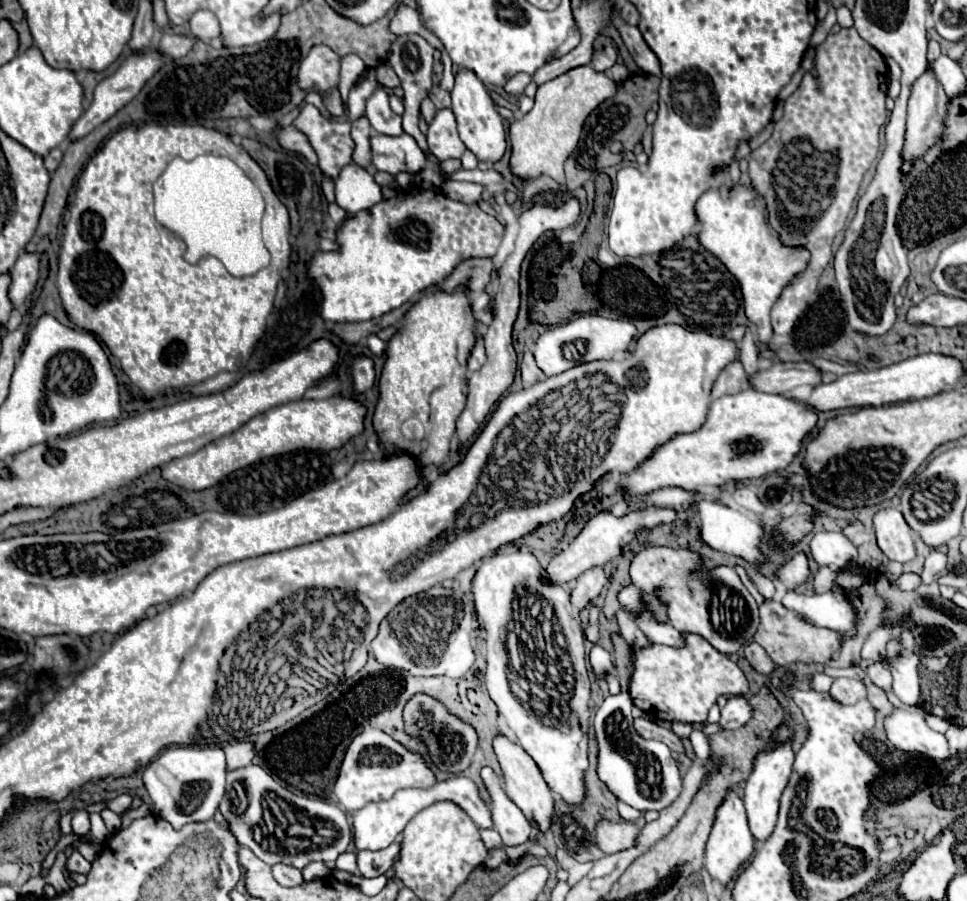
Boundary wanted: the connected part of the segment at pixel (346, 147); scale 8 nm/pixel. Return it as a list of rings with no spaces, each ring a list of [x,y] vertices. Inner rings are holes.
[[[304,105],[292,125],[306,133],[318,155],[322,173],[336,181],[340,171],[352,163],[352,151],[356,147],[350,137],[350,121],[332,123],[318,111],[318,107]]]

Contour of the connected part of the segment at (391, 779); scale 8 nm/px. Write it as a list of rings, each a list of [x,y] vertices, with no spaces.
[[[366,725],[364,731],[352,739],[330,797],[344,811],[354,813],[370,801],[390,799],[398,789],[406,787],[426,789],[432,787],[432,783],[436,783],[436,775],[422,753],[414,753],[406,745],[394,741],[388,733]]]

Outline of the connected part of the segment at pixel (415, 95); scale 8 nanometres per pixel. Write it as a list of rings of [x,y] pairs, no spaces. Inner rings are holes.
[[[400,35],[396,39],[396,43],[392,43],[390,47],[390,55],[388,55],[388,65],[394,69],[394,73],[398,75],[402,89],[404,89],[404,115],[402,115],[402,127],[406,133],[410,133],[416,141],[418,147],[422,151],[428,151],[426,145],[426,137],[420,133],[418,129],[418,117],[420,117],[420,103],[424,97],[428,97],[430,89],[432,89],[432,57],[434,57],[434,47],[422,39],[420,35]]]

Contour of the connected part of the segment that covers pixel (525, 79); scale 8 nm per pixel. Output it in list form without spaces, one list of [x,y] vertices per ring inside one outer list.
[[[518,73],[511,77],[504,86],[506,93],[510,95],[522,95],[524,89],[530,84],[531,77],[526,73]]]

